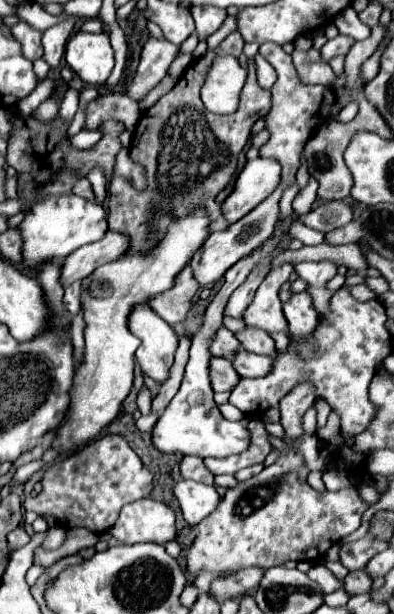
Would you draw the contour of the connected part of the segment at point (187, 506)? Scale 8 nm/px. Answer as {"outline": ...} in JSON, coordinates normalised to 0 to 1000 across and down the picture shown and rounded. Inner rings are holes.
{"outline":[[[464,780],[444,790],[439,803],[480,855],[500,855],[515,842],[525,842],[556,822],[556,803],[541,790]]]}

